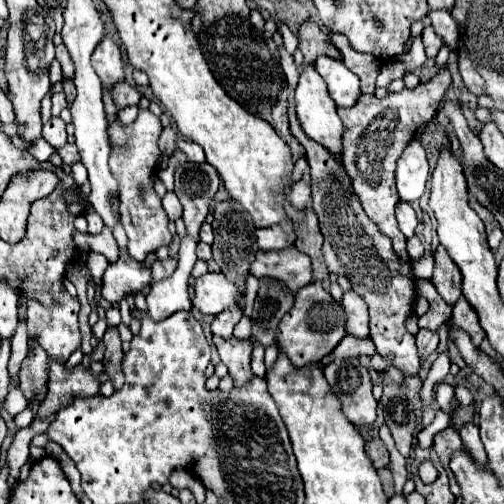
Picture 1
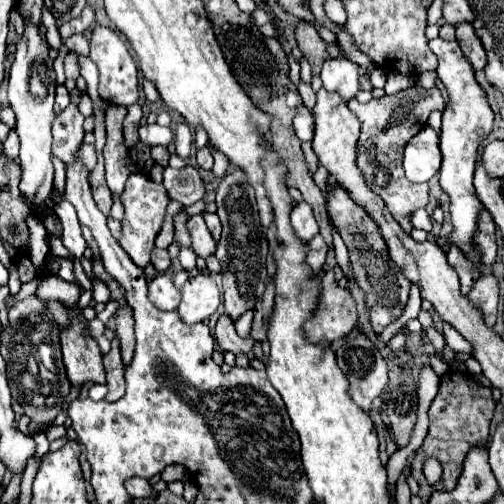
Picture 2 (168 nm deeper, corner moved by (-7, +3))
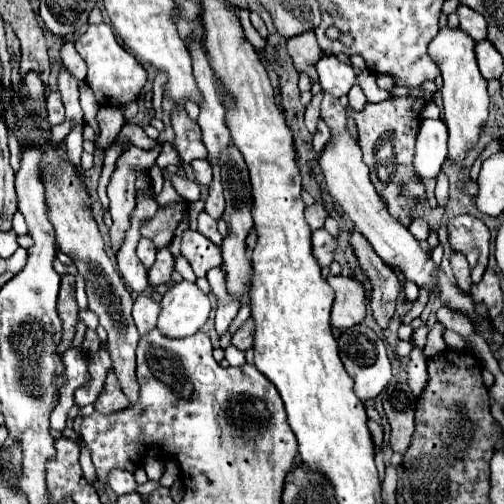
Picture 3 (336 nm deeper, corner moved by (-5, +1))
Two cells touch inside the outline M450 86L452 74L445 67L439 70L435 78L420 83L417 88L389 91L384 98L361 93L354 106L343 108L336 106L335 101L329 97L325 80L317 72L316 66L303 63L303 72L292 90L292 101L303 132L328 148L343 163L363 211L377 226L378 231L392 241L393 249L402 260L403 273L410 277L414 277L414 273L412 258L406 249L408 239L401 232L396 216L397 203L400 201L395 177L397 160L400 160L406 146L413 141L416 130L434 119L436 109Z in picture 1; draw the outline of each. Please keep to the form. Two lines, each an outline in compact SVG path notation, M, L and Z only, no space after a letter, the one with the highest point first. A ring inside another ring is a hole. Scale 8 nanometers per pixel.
M303 63L303 72L300 73L298 84L292 90L292 101L296 107L296 114L303 132L307 133L307 136L312 140L328 148L329 152L339 158L340 152L342 152L341 138L344 125L337 114L338 106L329 97L325 80L317 72L315 65Z
M445 67L439 70L435 78L420 83L417 88L389 91L384 98L361 93L354 106L337 108L337 114L344 125L339 159L353 182L353 190L361 201L363 211L377 226L378 231L392 241L393 249L402 260L403 273L409 274L410 277L414 277L414 273L412 258L406 249L408 239L401 232L396 216L397 203L400 201L395 177L397 160L400 160L406 146L413 141L416 130L434 119L436 109L450 86L452 74L448 67Z

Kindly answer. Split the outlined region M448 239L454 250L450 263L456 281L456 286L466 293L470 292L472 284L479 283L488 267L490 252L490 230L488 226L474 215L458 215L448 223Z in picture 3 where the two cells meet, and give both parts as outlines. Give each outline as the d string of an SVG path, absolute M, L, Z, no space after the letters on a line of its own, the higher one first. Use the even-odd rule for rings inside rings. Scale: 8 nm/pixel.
M458 215L448 223L451 249L465 255L473 284L479 283L488 267L490 230L474 215Z
M453 252L450 257L450 263L452 265L452 271L456 281L456 286L466 293L470 292L470 288L473 284L471 279L471 271L468 261L460 252Z

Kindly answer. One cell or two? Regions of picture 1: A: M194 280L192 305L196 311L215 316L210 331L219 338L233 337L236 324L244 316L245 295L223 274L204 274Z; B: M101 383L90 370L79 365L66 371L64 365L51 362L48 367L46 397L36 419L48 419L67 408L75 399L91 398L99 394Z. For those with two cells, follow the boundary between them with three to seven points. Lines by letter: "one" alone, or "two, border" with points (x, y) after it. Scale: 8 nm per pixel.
A: two, border (241, 309), (236, 306), (230, 307), (214, 315)
B: one

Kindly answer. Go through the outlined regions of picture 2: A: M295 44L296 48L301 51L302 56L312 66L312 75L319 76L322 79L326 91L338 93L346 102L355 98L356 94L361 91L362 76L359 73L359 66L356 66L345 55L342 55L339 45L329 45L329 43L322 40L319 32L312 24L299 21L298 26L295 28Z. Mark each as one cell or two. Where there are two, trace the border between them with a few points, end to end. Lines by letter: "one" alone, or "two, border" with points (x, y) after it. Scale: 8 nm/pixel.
A: two, border (341, 55), (328, 58), (322, 64), (319, 75)

